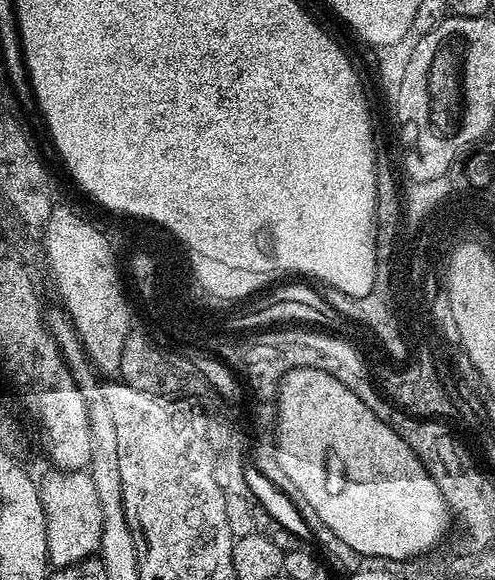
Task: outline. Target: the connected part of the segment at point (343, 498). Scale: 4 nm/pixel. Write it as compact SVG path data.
M298 366L296 370L287 370L281 380L275 397L276 404L275 457L277 467L280 468L282 474L287 476L287 480L291 480L291 484L296 488L304 502L311 508L315 508L315 516L319 516L319 520L323 520L323 524L327 524L327 528L331 528L331 532L335 532L335 536L339 536L339 540L343 540L343 544L355 548L355 552L360 554L362 558L383 557L399 562L420 559L422 556L436 551L442 545L441 537L449 530L451 509L445 503L441 489L435 484L433 477L426 472L424 464L417 458L415 451L393 431L393 427L389 423L383 421L379 416L375 416L375 412L371 412L371 408L367 408L367 404L363 404L359 396L355 396L349 387L343 385L339 379L327 371L316 370L314 367Z

